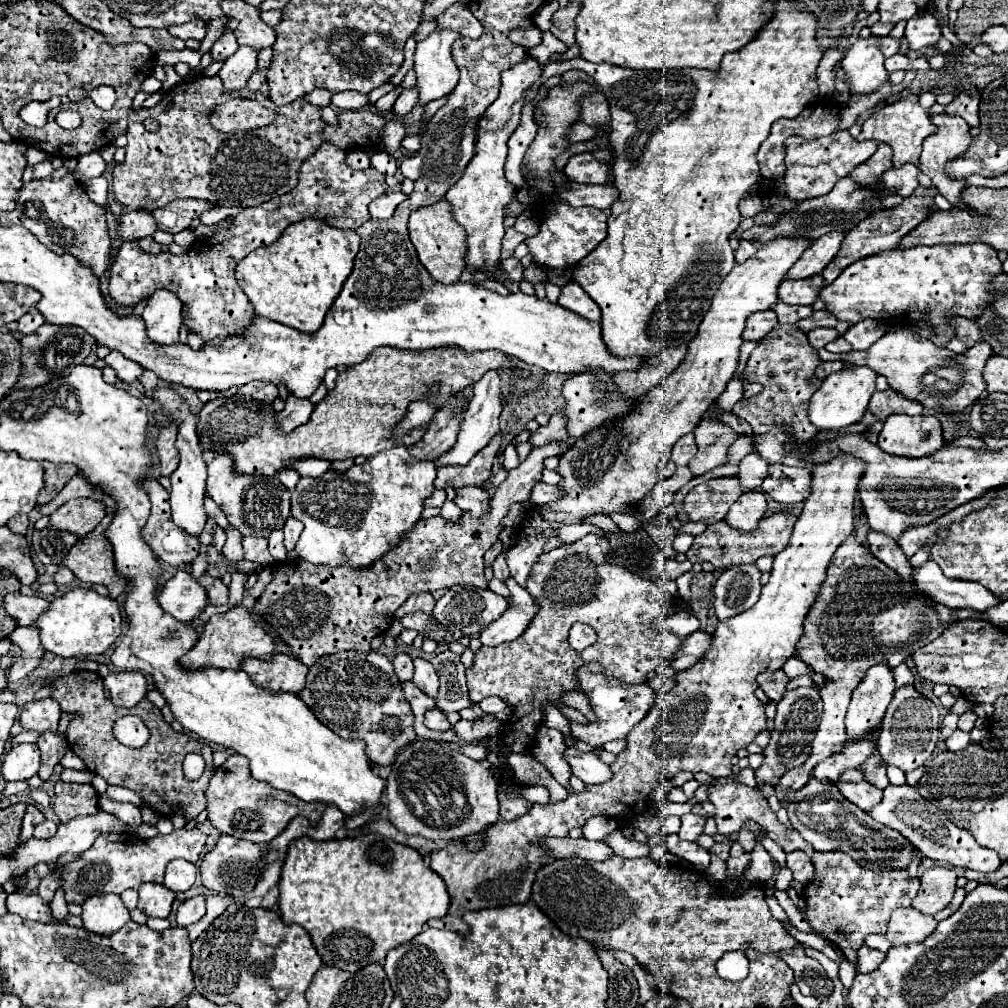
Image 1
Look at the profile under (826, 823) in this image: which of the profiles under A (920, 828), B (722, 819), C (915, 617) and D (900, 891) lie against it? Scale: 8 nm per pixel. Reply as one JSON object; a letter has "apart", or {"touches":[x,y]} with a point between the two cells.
{"A":{"touches":[897,831]},"B":{"touches":[803,838]},"C":{"touches":[805,784]},"D":{"touches":[859,863]}}

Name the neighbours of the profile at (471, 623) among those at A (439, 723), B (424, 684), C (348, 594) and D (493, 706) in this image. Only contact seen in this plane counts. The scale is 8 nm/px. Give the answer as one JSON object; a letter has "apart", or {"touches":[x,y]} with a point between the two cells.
{"A":"apart","B":"apart","C":{"touches":[467,585]},"D":"apart"}

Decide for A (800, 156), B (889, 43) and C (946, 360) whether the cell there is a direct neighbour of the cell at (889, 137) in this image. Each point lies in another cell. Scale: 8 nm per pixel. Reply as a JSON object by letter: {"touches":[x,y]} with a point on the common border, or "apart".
{"A":{"touches":[866,139]},"B":"apart","C":"apart"}

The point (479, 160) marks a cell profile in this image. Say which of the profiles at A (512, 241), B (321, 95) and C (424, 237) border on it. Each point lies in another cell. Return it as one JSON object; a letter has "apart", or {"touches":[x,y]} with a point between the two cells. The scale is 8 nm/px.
{"A":{"touches":[500,244]},"B":"apart","C":{"touches":[461,227]}}

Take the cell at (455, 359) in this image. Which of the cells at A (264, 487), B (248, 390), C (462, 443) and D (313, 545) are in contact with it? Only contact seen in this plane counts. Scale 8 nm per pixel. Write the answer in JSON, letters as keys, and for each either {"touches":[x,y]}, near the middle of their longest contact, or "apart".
{"A":{"touches":[242,473]},"B":{"touches":[254,399]},"C":{"touches":[484,375]},"D":{"touches":[390,447]}}

